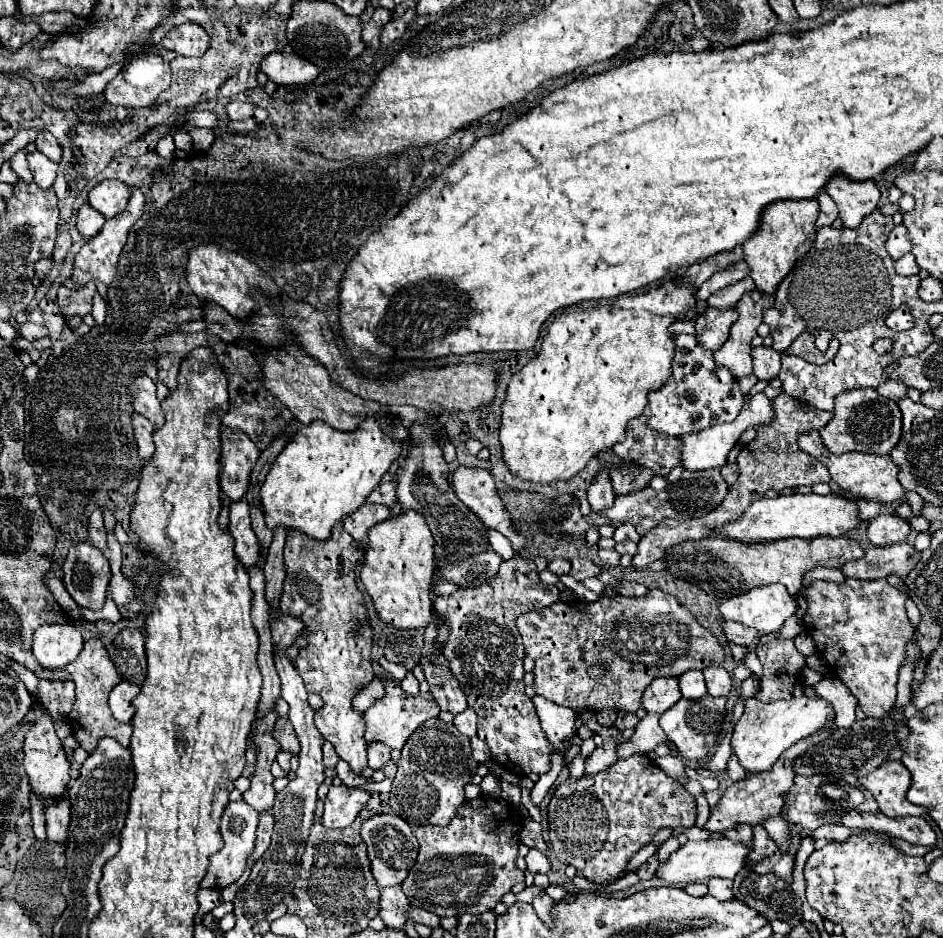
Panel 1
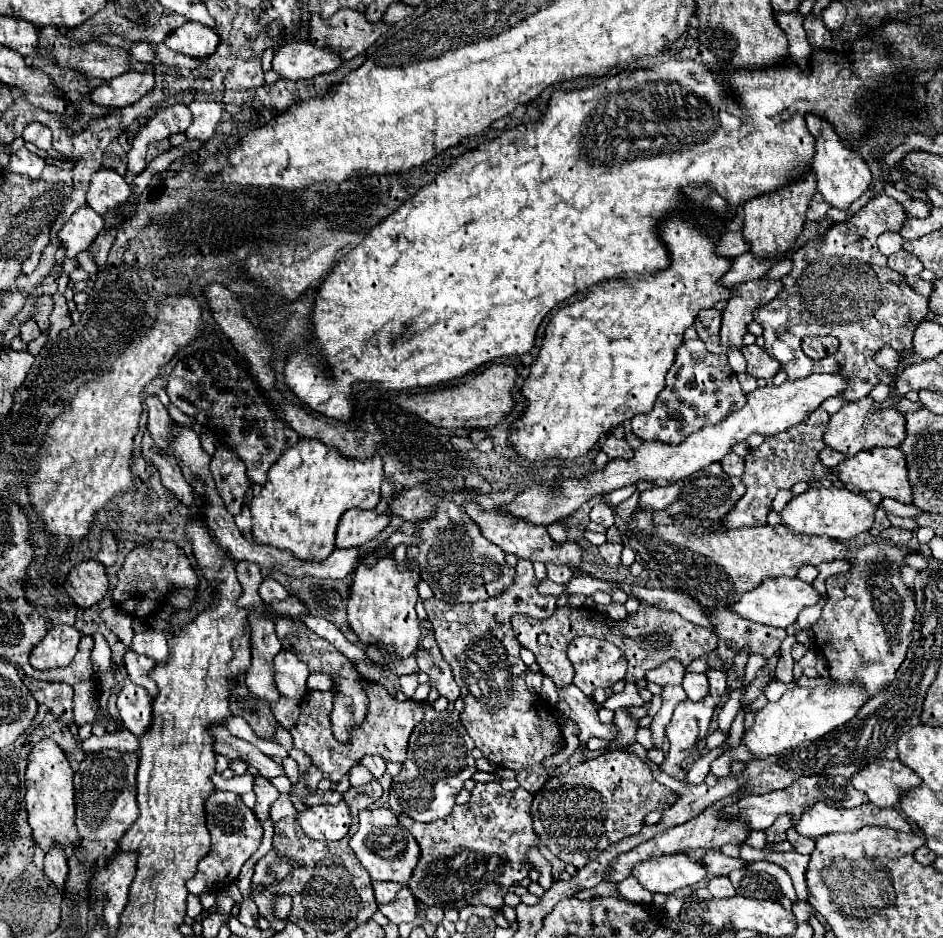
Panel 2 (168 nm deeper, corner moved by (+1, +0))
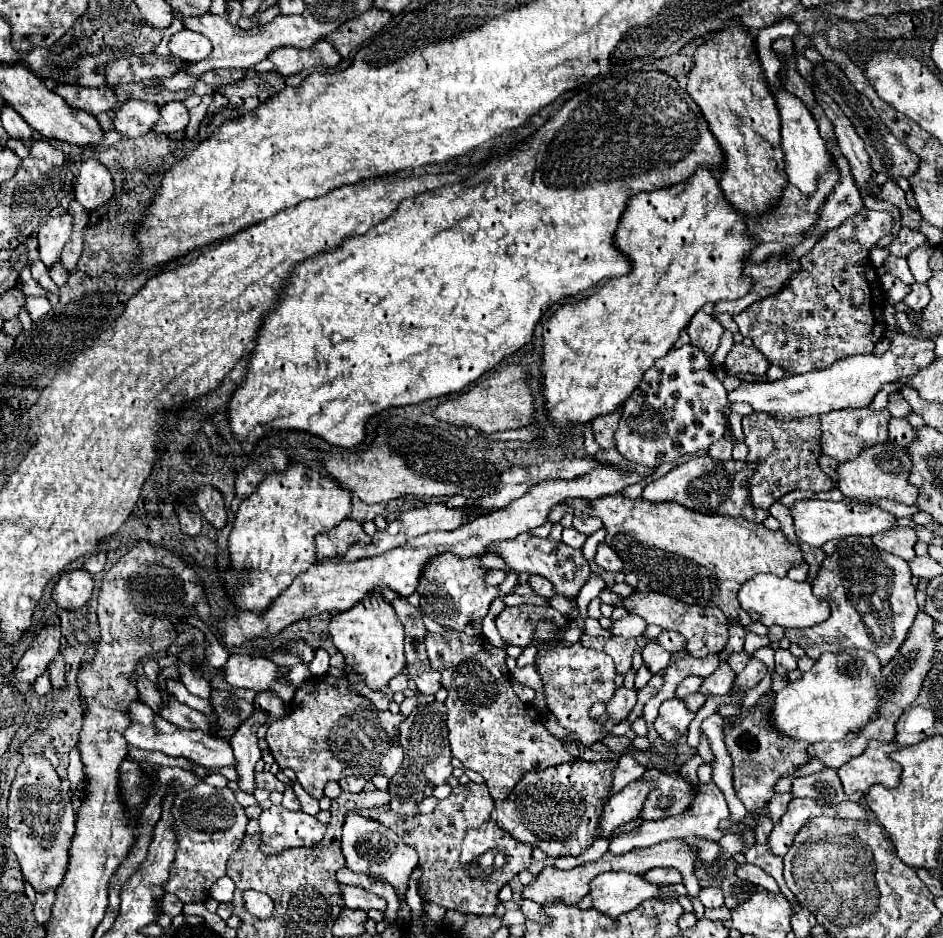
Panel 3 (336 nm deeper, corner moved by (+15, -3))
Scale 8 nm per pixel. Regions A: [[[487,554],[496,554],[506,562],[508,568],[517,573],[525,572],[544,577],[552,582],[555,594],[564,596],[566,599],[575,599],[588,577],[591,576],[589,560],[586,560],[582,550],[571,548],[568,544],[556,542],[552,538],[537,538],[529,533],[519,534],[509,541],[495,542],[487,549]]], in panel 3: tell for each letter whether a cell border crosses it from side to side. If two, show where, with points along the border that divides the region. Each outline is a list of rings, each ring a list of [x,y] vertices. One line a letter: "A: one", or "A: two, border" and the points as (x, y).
A: one

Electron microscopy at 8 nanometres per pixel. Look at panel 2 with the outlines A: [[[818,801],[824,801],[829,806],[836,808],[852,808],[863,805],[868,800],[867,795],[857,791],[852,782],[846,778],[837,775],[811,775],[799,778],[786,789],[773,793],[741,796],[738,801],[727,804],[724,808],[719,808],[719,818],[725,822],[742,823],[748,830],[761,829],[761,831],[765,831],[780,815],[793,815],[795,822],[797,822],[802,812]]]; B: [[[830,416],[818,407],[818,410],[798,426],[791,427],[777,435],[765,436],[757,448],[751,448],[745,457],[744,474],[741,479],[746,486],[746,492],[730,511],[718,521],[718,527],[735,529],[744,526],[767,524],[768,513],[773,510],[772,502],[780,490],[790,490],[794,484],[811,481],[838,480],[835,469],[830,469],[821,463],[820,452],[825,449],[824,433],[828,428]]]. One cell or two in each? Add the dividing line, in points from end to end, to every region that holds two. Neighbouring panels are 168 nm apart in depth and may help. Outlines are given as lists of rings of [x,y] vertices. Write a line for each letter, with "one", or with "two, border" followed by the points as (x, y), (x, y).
A: one
B: one

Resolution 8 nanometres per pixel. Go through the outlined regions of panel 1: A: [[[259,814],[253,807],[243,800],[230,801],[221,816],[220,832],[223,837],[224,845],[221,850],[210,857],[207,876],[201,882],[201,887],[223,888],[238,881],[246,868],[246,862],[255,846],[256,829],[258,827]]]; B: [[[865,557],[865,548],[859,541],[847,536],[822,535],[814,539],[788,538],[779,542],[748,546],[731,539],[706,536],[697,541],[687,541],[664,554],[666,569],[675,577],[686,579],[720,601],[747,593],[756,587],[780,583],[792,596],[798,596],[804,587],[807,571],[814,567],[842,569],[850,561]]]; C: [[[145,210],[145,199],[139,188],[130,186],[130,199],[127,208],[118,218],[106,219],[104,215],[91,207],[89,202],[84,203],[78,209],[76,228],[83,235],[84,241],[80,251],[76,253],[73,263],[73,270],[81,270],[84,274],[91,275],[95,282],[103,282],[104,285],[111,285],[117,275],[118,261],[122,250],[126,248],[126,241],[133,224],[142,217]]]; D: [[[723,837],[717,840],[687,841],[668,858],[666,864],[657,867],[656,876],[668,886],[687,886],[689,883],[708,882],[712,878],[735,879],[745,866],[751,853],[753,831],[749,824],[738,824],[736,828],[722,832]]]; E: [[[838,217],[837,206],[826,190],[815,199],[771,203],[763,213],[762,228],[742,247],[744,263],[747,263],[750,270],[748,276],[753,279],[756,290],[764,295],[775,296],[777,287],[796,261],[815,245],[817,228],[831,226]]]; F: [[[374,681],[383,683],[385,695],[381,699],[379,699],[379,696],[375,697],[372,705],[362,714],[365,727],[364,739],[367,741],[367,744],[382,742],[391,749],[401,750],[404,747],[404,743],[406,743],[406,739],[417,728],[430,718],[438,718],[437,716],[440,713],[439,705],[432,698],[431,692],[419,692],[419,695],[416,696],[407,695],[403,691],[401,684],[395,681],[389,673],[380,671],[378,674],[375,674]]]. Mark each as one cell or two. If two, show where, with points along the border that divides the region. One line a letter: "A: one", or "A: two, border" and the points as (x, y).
A: one
B: one
C: two, border (106, 219), (98, 233), (84, 241)
D: two, border (723, 837), (725, 836), (735, 842), (747, 844), (750, 847)
E: two, border (817, 198), (818, 214), (815, 222), (816, 228)
F: one

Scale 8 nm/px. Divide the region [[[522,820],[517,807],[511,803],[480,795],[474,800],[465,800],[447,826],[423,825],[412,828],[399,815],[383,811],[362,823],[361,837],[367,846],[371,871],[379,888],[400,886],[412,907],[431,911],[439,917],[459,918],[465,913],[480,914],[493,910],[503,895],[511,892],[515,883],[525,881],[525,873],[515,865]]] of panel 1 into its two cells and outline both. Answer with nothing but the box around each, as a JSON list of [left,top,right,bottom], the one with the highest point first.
[[400,795,525,918],[361,811,420,887]]

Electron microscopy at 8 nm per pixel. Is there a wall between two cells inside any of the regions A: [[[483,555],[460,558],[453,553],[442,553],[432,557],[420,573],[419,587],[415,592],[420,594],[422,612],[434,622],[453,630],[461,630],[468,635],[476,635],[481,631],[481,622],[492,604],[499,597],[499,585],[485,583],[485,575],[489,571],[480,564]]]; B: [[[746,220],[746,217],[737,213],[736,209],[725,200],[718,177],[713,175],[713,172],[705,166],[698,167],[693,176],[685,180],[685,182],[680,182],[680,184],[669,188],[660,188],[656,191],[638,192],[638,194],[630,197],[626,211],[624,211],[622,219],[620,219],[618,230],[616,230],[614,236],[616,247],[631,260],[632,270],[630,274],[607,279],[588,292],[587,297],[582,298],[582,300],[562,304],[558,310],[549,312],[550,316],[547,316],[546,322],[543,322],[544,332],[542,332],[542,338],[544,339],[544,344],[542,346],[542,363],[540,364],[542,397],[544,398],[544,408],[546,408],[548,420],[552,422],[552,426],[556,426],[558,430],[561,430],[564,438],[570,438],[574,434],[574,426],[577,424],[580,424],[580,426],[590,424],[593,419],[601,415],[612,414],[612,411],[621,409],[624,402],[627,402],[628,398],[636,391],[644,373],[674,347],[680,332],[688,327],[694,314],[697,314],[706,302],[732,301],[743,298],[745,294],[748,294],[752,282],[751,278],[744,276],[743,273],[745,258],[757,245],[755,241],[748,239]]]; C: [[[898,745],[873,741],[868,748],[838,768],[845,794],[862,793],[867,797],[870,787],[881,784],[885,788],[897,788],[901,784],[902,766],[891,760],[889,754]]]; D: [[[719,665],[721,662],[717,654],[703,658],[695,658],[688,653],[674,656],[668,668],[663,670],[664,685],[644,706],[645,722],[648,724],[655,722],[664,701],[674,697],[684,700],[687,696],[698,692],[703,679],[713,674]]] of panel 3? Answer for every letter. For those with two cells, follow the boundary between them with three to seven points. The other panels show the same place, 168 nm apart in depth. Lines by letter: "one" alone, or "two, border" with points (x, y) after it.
A: one
B: one
C: one
D: two, border (702, 679), (697, 675), (689, 675), (676, 687), (674, 690), (675, 696)

